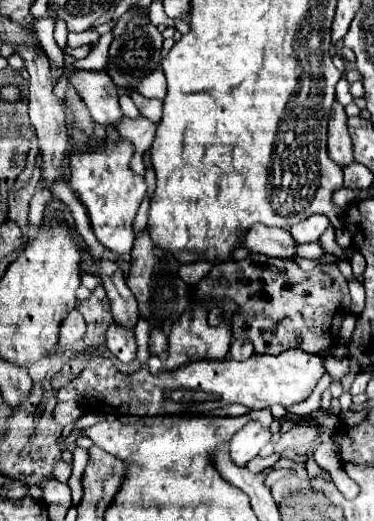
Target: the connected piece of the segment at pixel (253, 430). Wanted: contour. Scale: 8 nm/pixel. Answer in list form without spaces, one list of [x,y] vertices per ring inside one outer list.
[[[249,420],[237,434],[237,440],[231,440],[231,460],[239,466],[245,466],[259,450],[271,440],[271,428],[261,426],[257,420]]]

